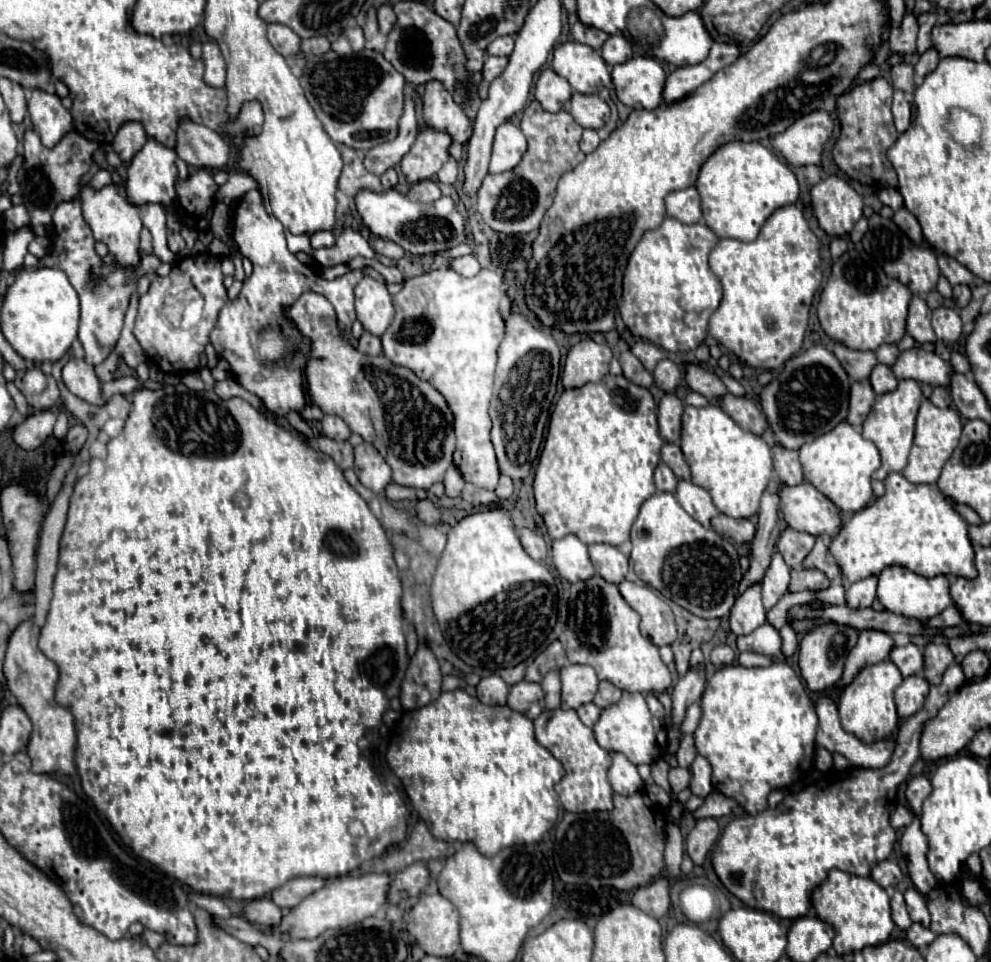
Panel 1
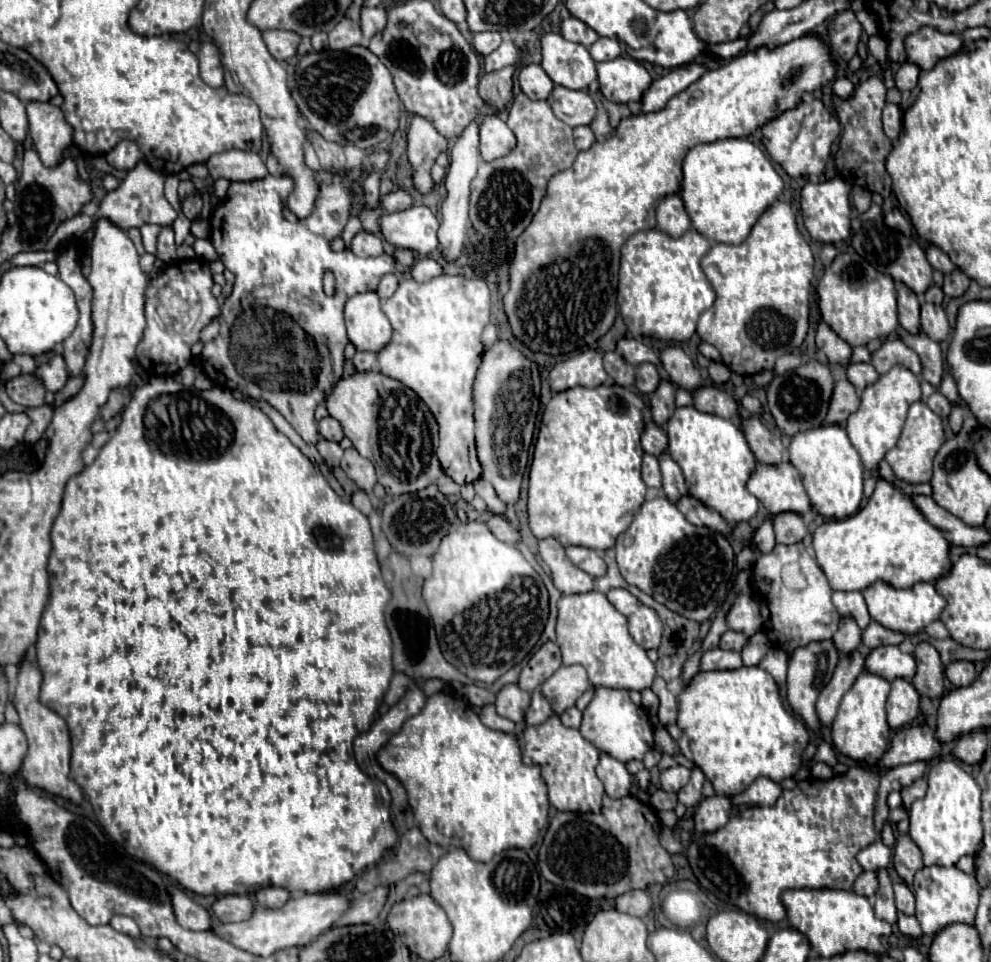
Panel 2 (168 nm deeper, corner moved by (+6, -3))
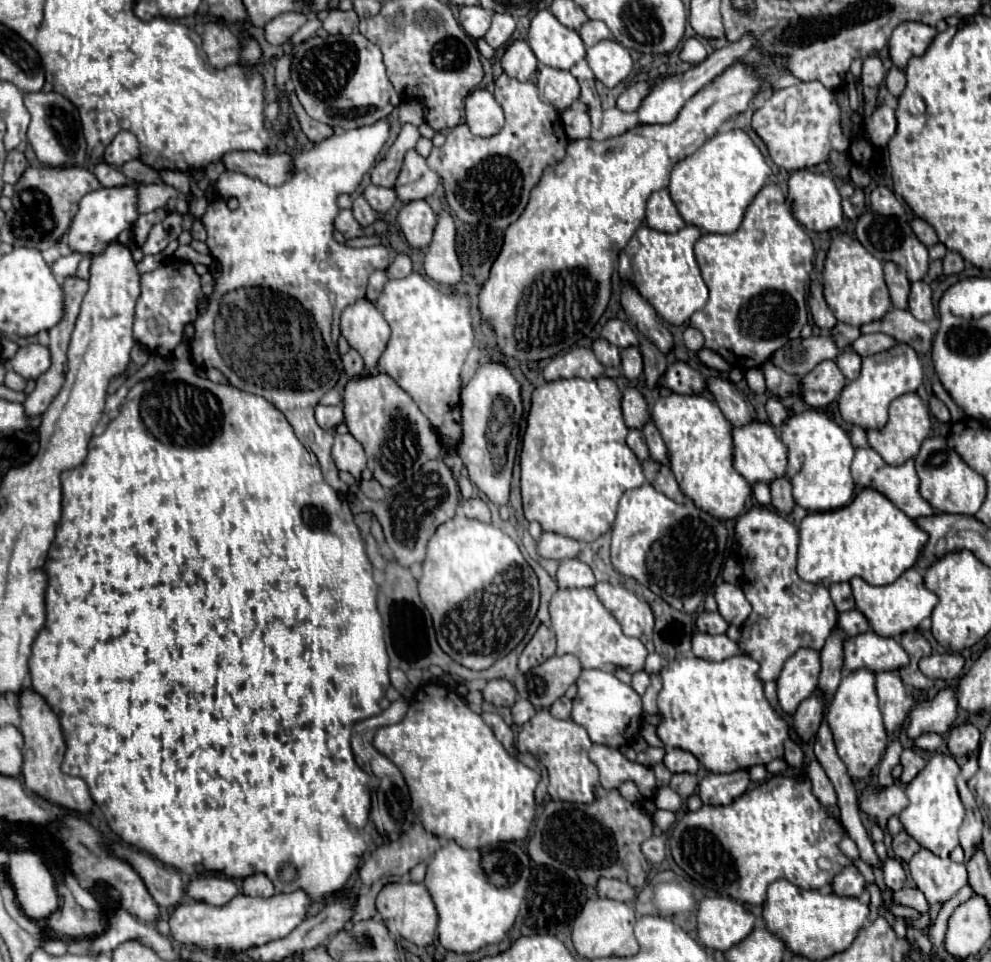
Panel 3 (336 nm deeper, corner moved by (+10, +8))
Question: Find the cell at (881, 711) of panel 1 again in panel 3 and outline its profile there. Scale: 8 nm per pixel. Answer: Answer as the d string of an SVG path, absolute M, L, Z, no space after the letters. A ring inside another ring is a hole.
M859 669L853 673L847 673L841 679L841 685L835 693L835 699L829 707L827 715L833 741L837 747L837 753L841 761L847 765L847 773L853 781L865 779L871 769L881 761L885 749L887 749L887 733L883 727L881 711L877 705L877 691L875 691L875 675L867 669Z

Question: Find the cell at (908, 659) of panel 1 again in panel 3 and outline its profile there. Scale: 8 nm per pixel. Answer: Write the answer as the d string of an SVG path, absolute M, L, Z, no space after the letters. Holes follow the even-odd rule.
M873 631L859 633L857 637L845 637L845 669L869 669L873 673L895 671L909 663L905 649L887 637L879 637Z

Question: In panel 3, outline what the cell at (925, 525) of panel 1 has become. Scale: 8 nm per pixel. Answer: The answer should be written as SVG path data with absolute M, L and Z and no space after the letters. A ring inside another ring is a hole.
M863 489L849 505L845 505L845 507L841 507L841 509L835 509L835 511L825 511L825 513L807 513L805 515L805 519L801 521L801 525L799 525L799 555L797 555L797 573L799 573L799 577L803 579L803 581L809 581L809 583L817 583L817 585L825 585L825 587L829 587L829 585L833 585L833 583L841 583L841 581L851 581L853 577L861 577L863 581L867 581L869 585L889 585L889 583L893 583L901 573L905 573L909 567L913 567L915 565L915 561L917 561L917 555L919 555L919 551L921 551L921 547L927 543L927 533L925 531L921 531L915 523L913 523L913 519L911 517L907 517L903 511L899 511L889 499L885 499L879 491L875 491L875 489Z

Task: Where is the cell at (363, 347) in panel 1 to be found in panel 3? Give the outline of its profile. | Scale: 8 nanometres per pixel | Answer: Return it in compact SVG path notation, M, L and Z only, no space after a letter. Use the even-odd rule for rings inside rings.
M349 349L341 359L343 359L345 373L347 373L347 377L349 377L349 379L353 379L353 377L357 377L357 375L361 375L361 373L363 373L365 365L363 365L361 355L359 355L355 349Z

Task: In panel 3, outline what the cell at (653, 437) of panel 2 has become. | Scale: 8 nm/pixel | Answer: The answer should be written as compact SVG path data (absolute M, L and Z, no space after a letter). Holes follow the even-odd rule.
M627 387L623 391L621 409L623 409L625 425L629 429L641 429L649 419L649 407L647 407L643 395L635 387Z

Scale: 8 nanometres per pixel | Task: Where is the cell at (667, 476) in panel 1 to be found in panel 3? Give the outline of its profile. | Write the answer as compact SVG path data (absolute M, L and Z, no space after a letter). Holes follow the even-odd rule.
M629 429L627 445L633 449L633 453L637 455L639 461L649 459L649 451L647 451L647 445L645 445L645 439L643 439L643 433L641 433L639 429Z

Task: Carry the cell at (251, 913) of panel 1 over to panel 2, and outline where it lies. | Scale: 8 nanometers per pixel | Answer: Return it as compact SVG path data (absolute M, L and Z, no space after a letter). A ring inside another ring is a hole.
M223 896L213 904L213 914L219 918L219 922L243 922L249 920L253 914L255 904L249 896Z

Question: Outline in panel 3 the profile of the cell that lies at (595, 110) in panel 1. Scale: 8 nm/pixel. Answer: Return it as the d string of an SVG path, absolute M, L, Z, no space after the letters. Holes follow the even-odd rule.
M539 63L537 89L555 109L569 109L579 101L579 83L569 71L563 69L553 69Z

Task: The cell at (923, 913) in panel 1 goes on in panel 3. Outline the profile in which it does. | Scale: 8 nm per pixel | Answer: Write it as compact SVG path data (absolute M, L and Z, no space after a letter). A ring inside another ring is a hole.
M887 857L883 861L883 879L885 879L885 885L891 887L893 891L903 889L905 879L907 879L907 873L903 869L903 863L897 861L897 859L893 859L893 857Z

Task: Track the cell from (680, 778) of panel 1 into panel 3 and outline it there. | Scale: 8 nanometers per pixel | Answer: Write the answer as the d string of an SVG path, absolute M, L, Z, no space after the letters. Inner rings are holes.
M671 749L671 751L667 751L667 755L665 755L663 761L665 761L665 765L667 765L667 769L671 773L683 773L683 771L697 773L697 769L699 769L697 757L691 755L689 751L683 751L683 749Z

